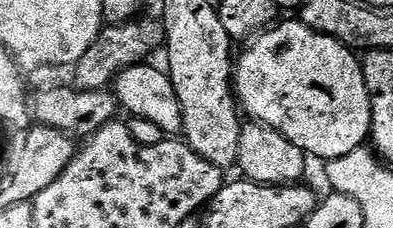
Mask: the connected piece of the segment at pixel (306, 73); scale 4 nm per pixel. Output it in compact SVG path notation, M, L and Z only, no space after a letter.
M294 18L258 32L246 46L242 57L239 60L237 57L233 65L232 81L237 103L243 113L246 111L250 115L247 117L251 121L276 130L307 157L319 156L322 162L344 158L344 154L352 154L352 150L363 147L370 140L372 110L368 86L364 82L359 57L347 45L312 30L302 24L301 19Z

